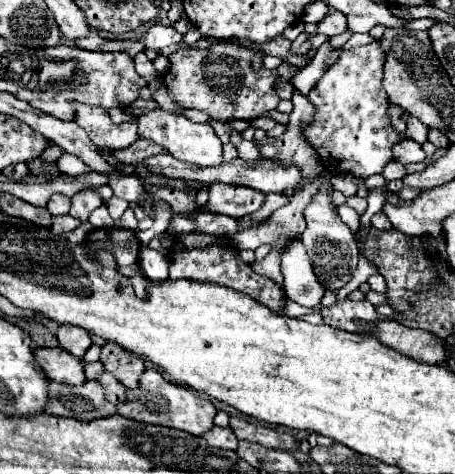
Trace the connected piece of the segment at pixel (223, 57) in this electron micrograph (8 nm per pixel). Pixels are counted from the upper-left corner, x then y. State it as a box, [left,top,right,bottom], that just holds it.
[160,45,280,121]

